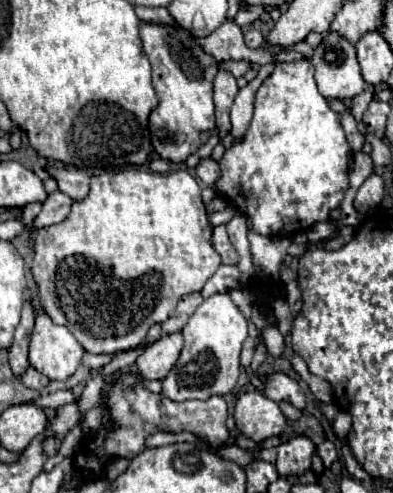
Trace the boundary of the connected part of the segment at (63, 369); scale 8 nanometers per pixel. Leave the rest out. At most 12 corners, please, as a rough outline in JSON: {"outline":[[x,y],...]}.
{"outline":[[45,312],[35,318],[29,364],[49,380],[79,368],[83,346]]}

